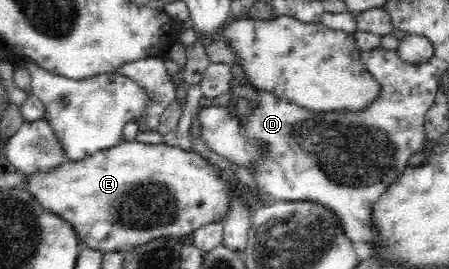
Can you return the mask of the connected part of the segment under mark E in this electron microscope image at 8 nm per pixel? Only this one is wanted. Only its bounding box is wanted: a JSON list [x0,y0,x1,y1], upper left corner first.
[21,140,256,253]

